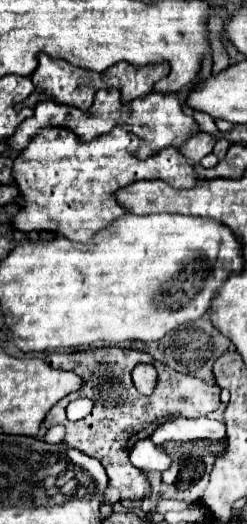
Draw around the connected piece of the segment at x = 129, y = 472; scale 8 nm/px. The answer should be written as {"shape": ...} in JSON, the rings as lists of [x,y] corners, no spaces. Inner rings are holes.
{"shape":[[[104,347],[104,351],[100,351],[100,355],[96,355],[96,359],[88,359],[88,355],[84,355],[84,351],[50,353],[48,363],[52,363],[52,367],[56,367],[56,369],[74,371],[82,379],[96,379],[96,371],[104,371],[104,375],[108,375],[108,381],[114,381],[112,391],[108,391],[108,395],[100,395],[100,403],[96,403],[92,413],[86,415],[84,419],[80,419],[80,421],[66,419],[64,409],[70,403],[68,397],[64,397],[58,405],[54,405],[44,419],[46,427],[64,423],[66,425],[64,443],[80,449],[82,453],[86,453],[90,457],[96,457],[104,465],[108,479],[110,479],[108,489],[104,493],[104,503],[116,503],[122,499],[144,499],[150,495],[150,485],[148,485],[146,475],[142,471],[138,471],[136,467],[132,467],[128,461],[128,453],[136,441],[150,437],[168,419],[204,417],[204,415],[212,413],[214,409],[218,409],[218,405],[220,405],[220,387],[218,385],[206,385],[198,377],[174,371],[168,365],[154,361],[144,351]],[[138,363],[150,363],[158,371],[156,389],[152,395],[142,395],[132,385],[130,371]]]}

